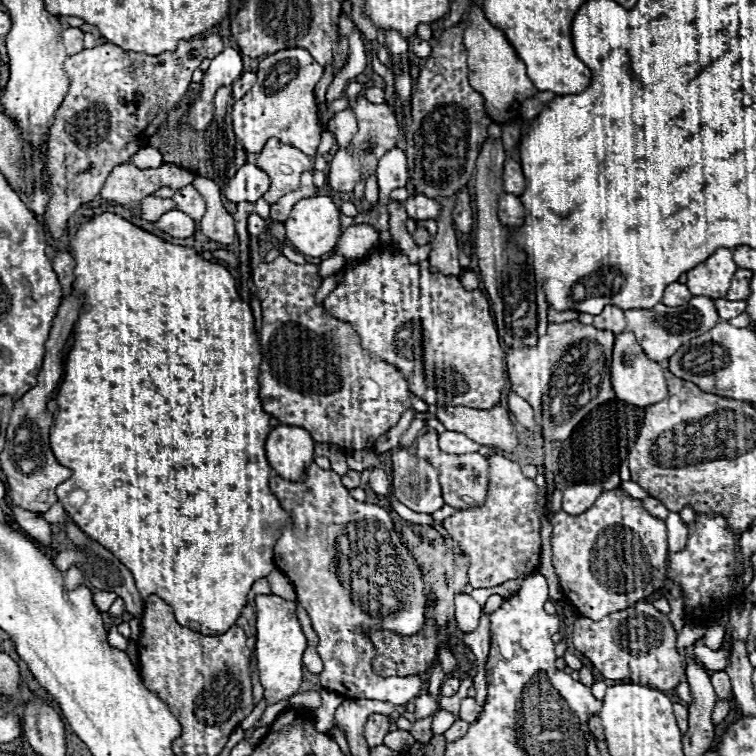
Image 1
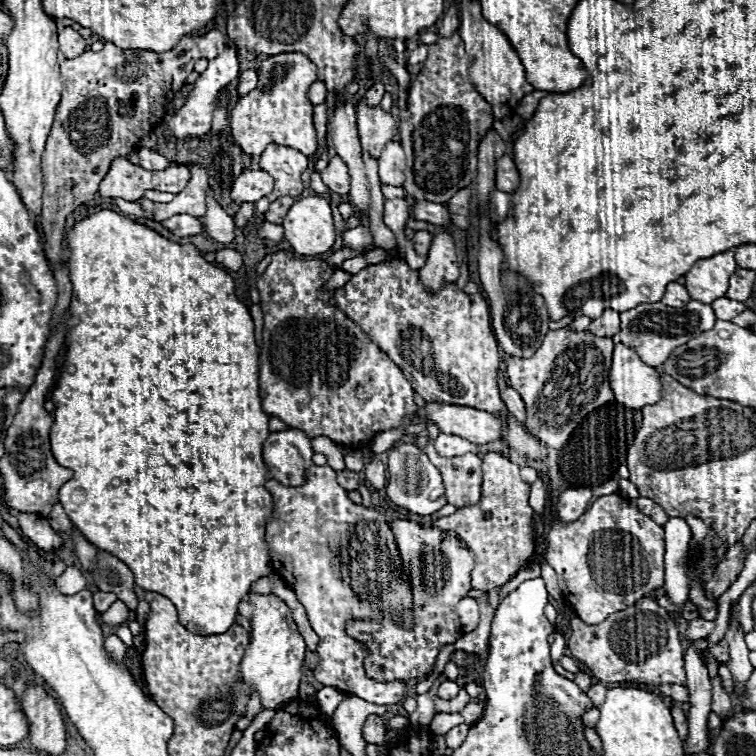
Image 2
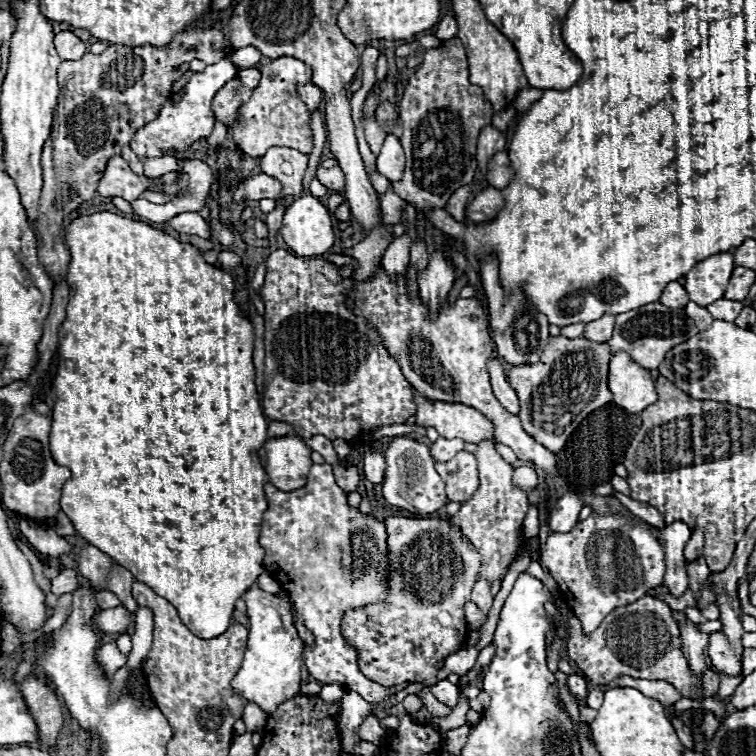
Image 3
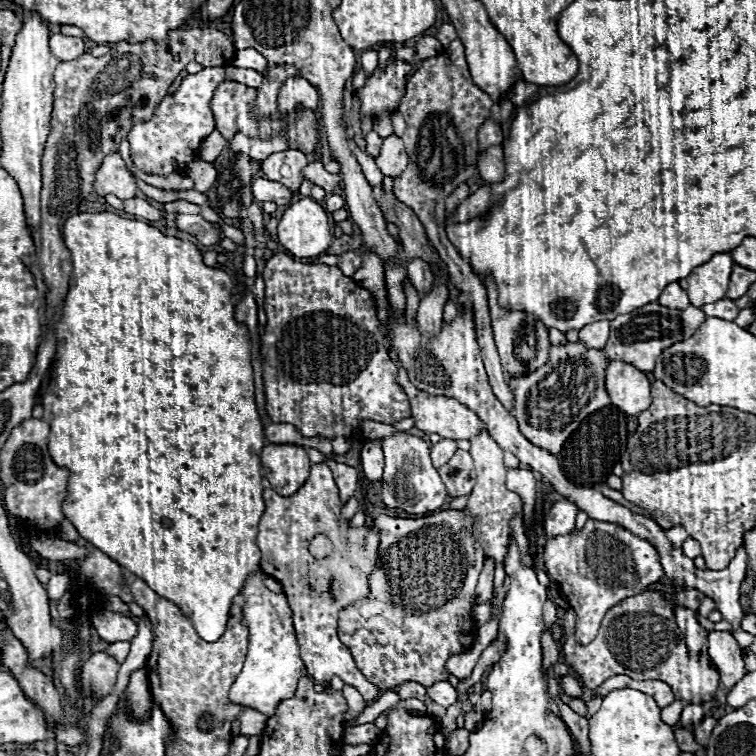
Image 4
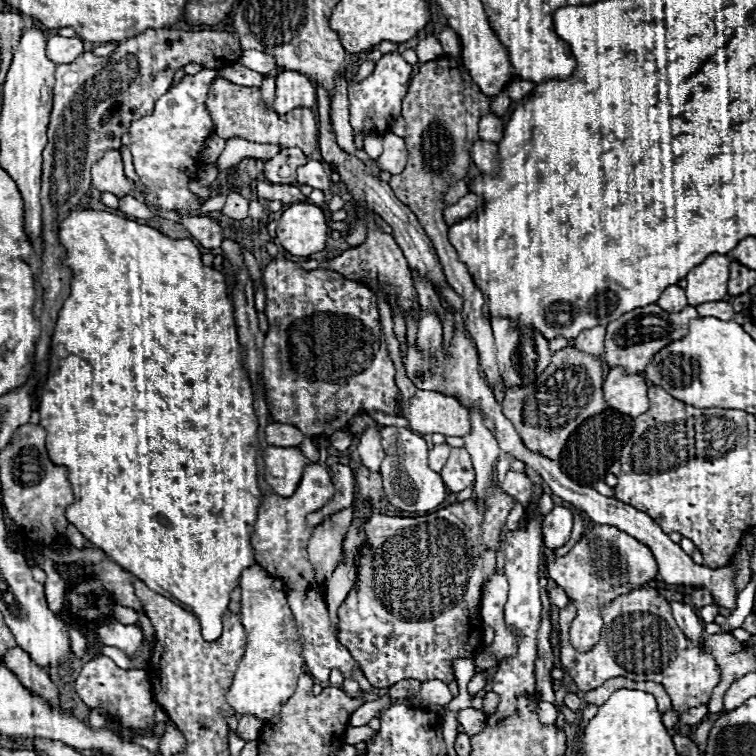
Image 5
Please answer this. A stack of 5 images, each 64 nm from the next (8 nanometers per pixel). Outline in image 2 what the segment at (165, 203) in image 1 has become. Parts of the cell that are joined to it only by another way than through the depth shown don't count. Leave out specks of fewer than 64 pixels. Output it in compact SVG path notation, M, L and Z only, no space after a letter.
M116 198L114 202L116 202L116 206L118 206L122 212L126 212L126 214L144 216L144 210L142 210L142 206L140 206L138 202L126 202L126 200L120 200L120 198Z

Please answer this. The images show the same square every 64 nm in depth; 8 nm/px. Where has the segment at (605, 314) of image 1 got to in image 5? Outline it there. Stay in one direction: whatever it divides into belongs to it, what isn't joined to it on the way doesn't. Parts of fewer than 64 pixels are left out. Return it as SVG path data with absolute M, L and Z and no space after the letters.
M594 326L590 330L582 330L582 334L578 334L578 338L574 340L574 346L586 354L600 356L604 346L604 336L606 336L606 326Z

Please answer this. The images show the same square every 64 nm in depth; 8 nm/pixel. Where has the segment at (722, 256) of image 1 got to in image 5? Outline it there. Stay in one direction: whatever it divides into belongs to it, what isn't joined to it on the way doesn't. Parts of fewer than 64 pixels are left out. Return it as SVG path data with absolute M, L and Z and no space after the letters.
M710 254L700 266L696 266L688 272L686 296L688 296L690 306L698 306L702 302L718 302L728 296L728 266L730 266L730 262L732 260L726 254Z

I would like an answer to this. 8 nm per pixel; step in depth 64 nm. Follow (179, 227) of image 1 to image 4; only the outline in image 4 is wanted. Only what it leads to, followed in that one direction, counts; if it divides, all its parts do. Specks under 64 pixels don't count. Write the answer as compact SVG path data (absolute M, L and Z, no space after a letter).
M178 214L176 216L176 226L178 226L178 230L196 236L206 246L216 244L220 240L220 232L212 226L212 222L204 220L198 214Z

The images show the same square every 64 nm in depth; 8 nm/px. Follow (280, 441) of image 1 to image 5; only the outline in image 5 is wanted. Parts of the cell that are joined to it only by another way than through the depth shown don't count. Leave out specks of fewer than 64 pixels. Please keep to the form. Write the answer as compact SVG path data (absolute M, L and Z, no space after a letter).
M268 446L264 450L264 478L272 490L284 498L292 496L302 480L302 470L310 464L300 448Z

